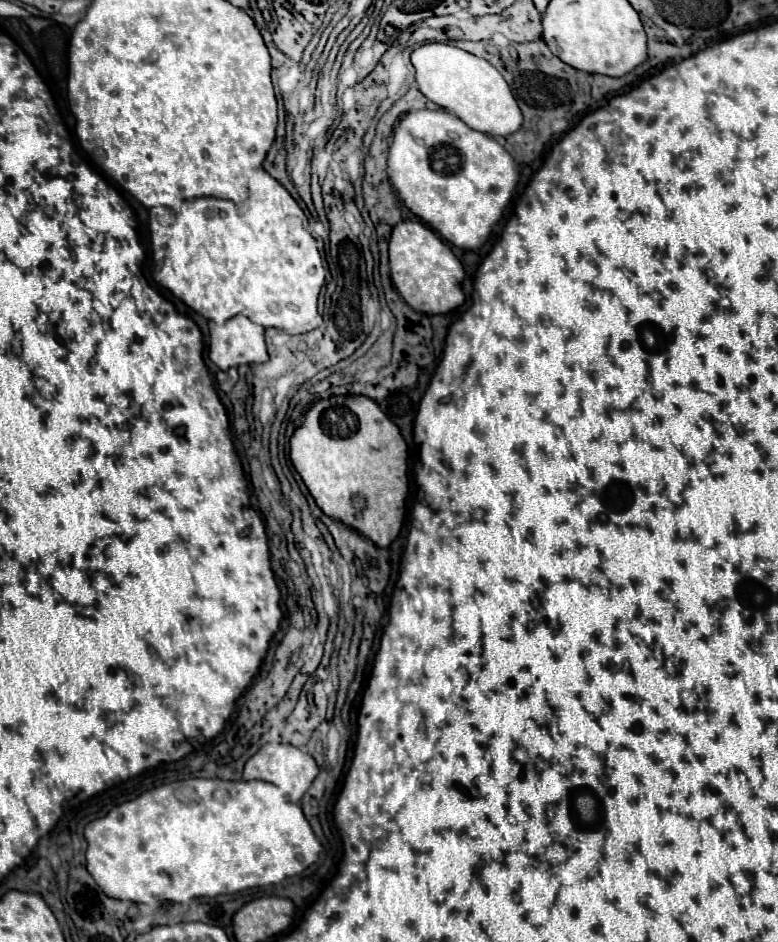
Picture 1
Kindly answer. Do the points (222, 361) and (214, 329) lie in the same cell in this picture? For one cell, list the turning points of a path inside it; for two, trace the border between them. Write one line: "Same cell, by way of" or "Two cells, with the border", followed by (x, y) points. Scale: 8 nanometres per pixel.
Same cell, by way of (220, 345)

